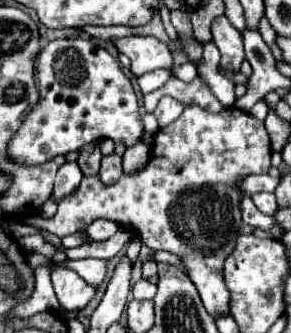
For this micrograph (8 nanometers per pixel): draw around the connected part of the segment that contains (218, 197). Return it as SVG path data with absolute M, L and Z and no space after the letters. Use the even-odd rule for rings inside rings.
M187 105L183 115L155 135L151 159L141 173L123 175L111 187L103 187L99 177L83 177L75 197L61 201L59 211L51 219L29 215L23 219L39 231L49 231L57 237L73 235L85 229L91 221L105 217L119 225L133 225L143 237L143 243L153 251L169 251L183 259L191 281L195 283L201 301L211 317L227 317L229 293L223 281L223 263L235 247L241 231L241 193L235 189L239 177L251 173L267 173L271 163L269 135L263 121L235 107L223 113L207 113L197 105Z

